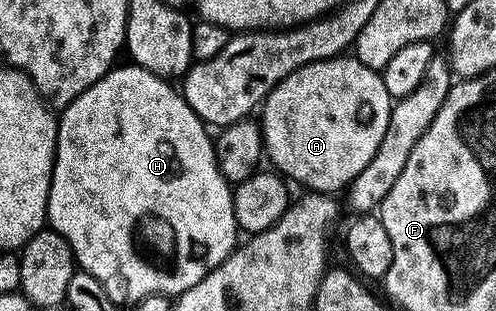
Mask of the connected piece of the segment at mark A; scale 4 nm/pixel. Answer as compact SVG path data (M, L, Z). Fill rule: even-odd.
M341 55L298 67L298 71L286 75L286 79L270 91L259 114L258 124L267 160L272 160L277 165L273 166L289 182L305 185L305 190L339 194L339 189L340 192L347 190L366 163L374 159L374 151L378 151L378 143L382 143L382 135L386 135L386 123L390 123L393 104L394 98L386 91L383 76L357 61L355 56Z

